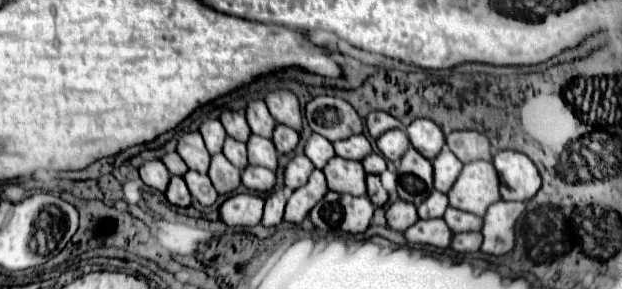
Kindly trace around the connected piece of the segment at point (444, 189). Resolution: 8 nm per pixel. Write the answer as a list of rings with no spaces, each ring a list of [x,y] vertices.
[[[444,145],[442,151],[432,159],[432,167],[434,167],[434,187],[440,193],[448,193],[448,189],[460,175],[462,161],[448,149],[448,145]]]

